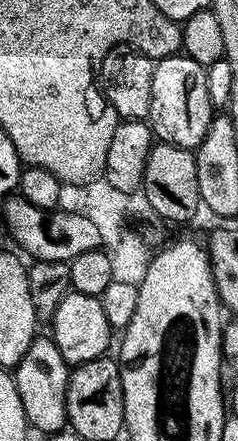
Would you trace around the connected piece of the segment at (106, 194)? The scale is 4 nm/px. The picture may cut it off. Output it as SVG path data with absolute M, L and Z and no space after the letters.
M103 178L88 184L63 184L58 194L57 209L89 219L98 228L101 247L105 250L112 267L112 278L118 282L139 286L149 270L152 254L151 251L148 252L142 239L124 236L123 232L127 214L150 210L149 199L142 188L136 192L117 190Z

